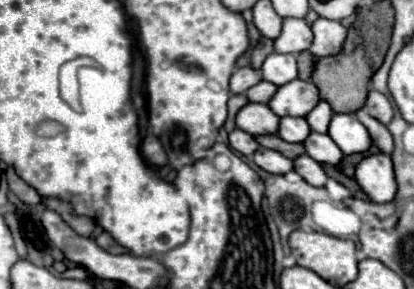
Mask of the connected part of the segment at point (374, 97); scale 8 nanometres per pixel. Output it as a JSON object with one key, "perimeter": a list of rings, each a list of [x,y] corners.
{"perimeter":[[[372,90],[368,94],[368,100],[366,100],[366,112],[370,116],[374,116],[376,120],[380,120],[382,124],[388,124],[392,120],[392,103],[389,98],[386,98],[384,94]]]}

